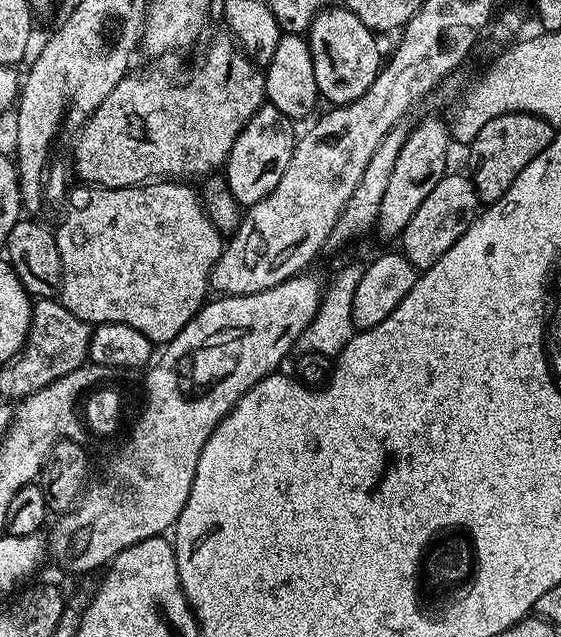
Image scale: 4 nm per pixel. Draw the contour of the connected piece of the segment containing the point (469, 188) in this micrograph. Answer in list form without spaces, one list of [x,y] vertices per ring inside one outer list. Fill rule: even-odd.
[[[445,174],[444,179],[434,185],[430,197],[426,197],[422,205],[418,205],[418,213],[410,217],[410,225],[406,225],[402,236],[402,254],[416,266],[417,272],[429,271],[460,240],[462,233],[466,233],[481,207],[476,187],[467,174]]]

